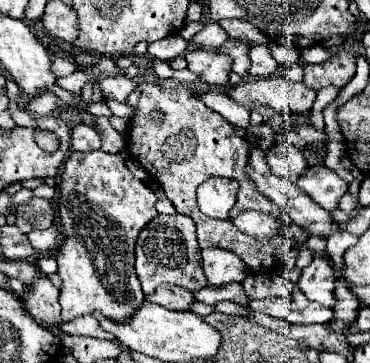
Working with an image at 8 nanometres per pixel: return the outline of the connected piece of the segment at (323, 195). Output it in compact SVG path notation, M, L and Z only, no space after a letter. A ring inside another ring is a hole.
M327 167L305 169L297 181L297 187L327 211L337 209L341 195L347 193L347 183Z

